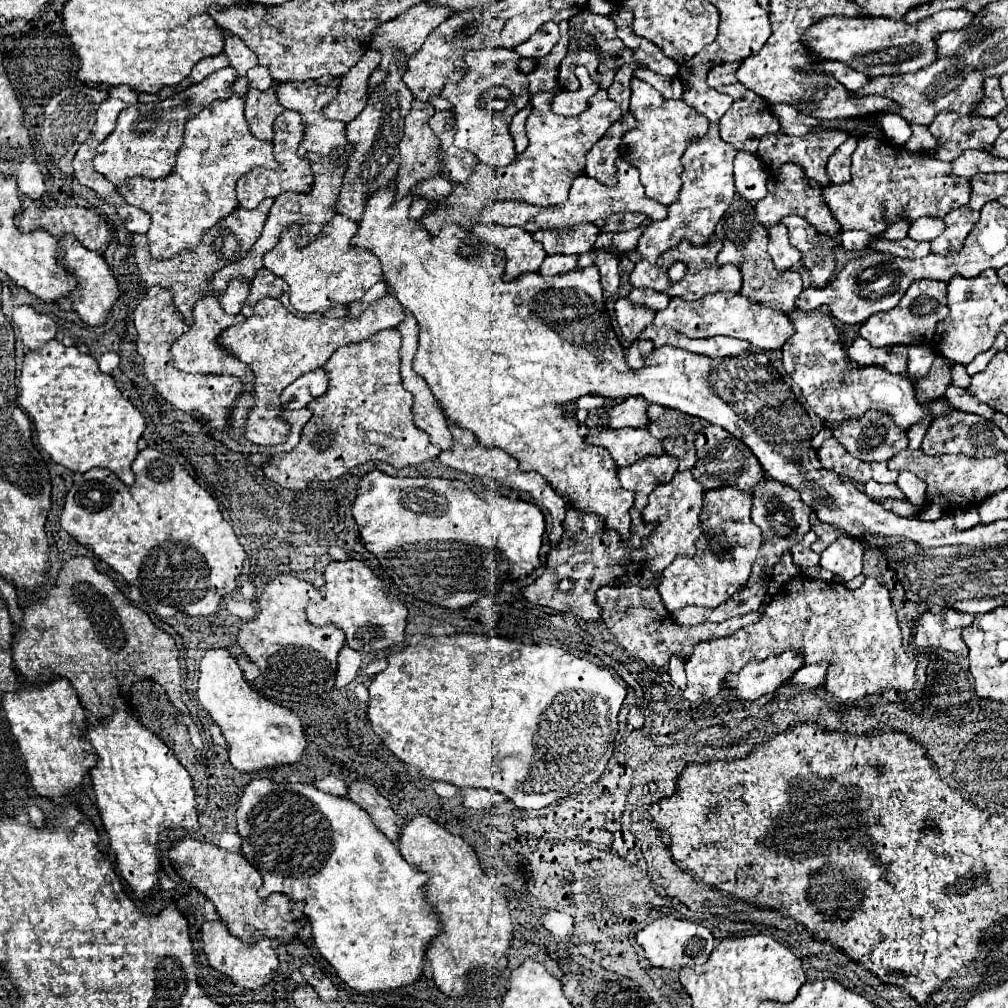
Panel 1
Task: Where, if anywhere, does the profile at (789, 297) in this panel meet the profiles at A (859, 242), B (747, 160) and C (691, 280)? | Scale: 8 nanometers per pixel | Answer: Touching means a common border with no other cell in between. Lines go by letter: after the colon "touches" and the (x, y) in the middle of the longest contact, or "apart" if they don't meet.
A: apart
B: touches (745, 199)
C: touches (728, 263)

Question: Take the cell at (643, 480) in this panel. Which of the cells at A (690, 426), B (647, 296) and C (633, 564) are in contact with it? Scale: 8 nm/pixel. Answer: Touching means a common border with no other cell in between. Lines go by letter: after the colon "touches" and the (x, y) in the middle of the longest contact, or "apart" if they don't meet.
A: touches (675, 457)
B: apart
C: touches (653, 489)

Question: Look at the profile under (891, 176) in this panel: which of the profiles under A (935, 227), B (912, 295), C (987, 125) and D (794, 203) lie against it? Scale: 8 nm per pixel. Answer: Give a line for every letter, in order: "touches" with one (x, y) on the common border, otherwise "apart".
A: touches (928, 216)
B: apart
C: touches (943, 160)
D: touches (829, 210)

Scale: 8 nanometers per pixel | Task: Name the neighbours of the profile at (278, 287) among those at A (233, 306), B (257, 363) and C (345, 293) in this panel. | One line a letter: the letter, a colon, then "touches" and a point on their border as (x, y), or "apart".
A: touches (246, 297)
B: touches (268, 297)
C: touches (283, 281)

